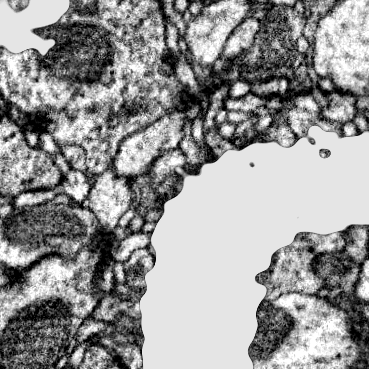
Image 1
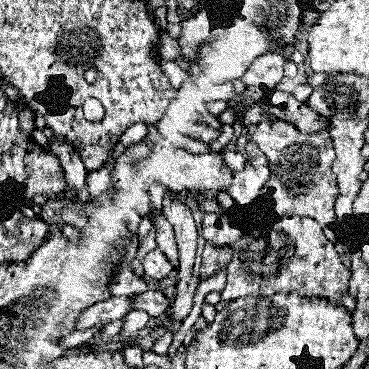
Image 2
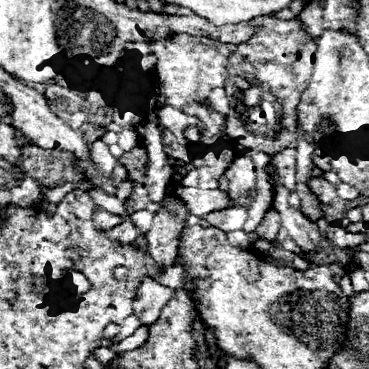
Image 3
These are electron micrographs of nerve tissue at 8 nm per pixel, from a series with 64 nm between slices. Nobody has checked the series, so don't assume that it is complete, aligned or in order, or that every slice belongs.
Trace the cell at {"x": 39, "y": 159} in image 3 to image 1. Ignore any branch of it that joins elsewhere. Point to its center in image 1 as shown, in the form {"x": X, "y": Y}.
{"x": 242, "y": 40}

